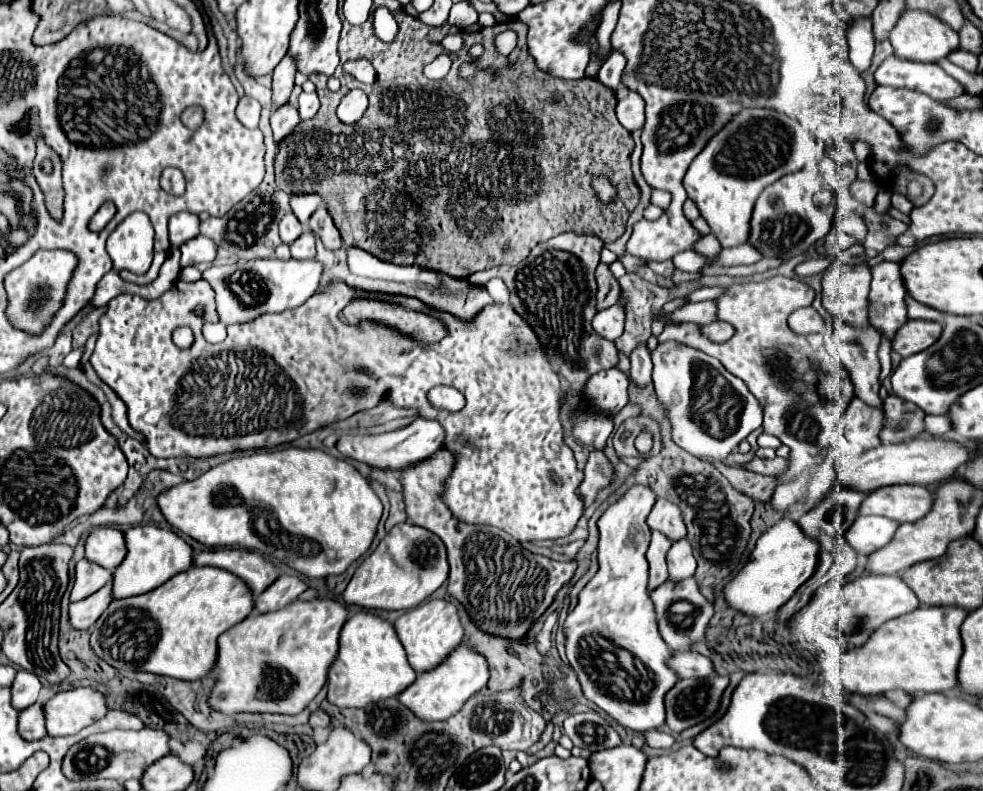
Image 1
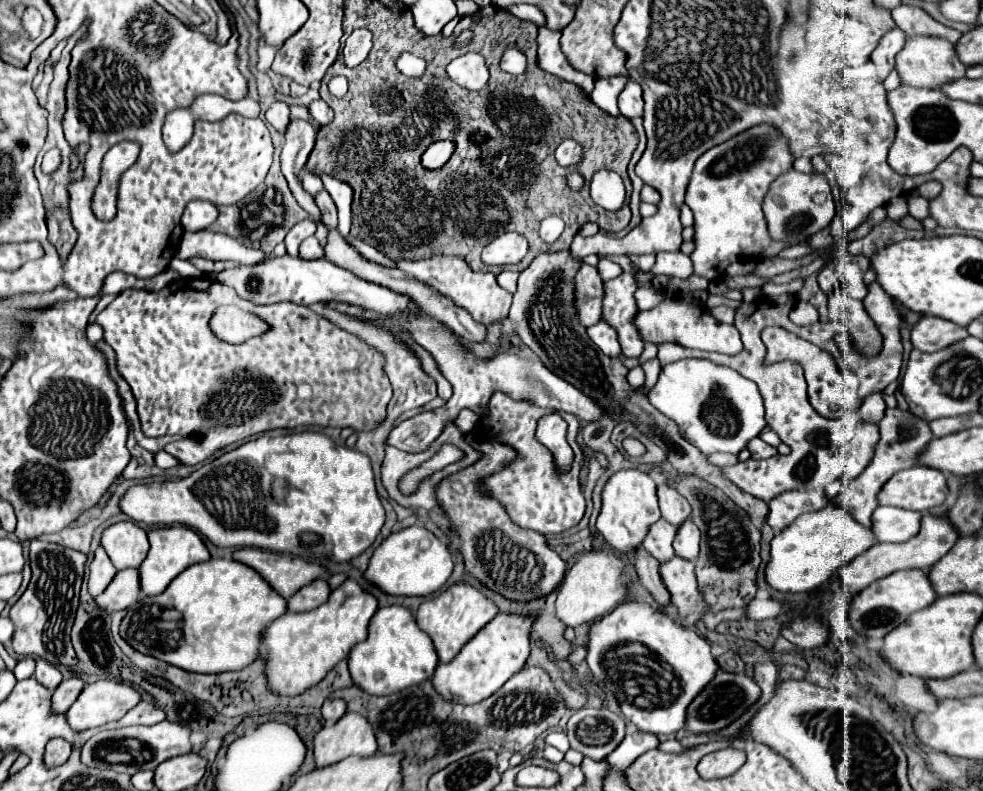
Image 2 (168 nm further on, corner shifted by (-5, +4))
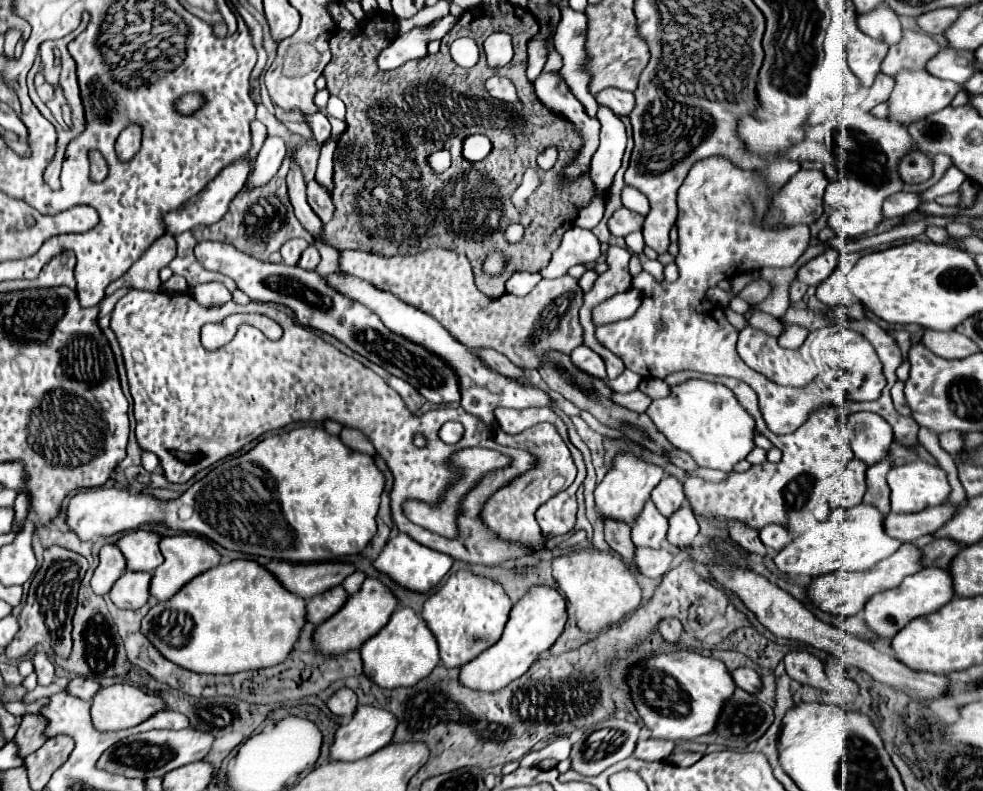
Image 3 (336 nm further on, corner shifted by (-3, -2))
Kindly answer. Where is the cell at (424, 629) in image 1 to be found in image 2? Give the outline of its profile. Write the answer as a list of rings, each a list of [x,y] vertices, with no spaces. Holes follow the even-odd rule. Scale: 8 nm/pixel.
[[[459,582],[459,584],[449,586],[445,592],[437,594],[435,598],[425,600],[419,606],[415,618],[417,618],[417,624],[431,636],[431,640],[437,648],[437,654],[439,654],[439,662],[449,662],[497,614],[499,614],[499,608],[493,600],[483,596],[477,588],[473,588],[465,582]]]

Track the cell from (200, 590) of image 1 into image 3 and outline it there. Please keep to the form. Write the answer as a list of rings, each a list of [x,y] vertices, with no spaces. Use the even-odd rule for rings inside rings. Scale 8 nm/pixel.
[[[239,558],[219,564],[187,582],[169,602],[157,602],[141,620],[141,634],[173,664],[197,674],[235,674],[275,666],[291,652],[305,624],[305,600],[289,594],[261,564]]]

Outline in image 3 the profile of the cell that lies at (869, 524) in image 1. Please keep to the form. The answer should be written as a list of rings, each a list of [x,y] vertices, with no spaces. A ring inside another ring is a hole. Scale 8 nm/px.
[[[949,502],[935,506],[935,508],[925,508],[915,514],[891,512],[885,516],[883,526],[891,538],[897,538],[901,542],[913,542],[923,534],[931,534],[931,532],[939,530],[947,520],[953,518],[955,512],[957,512],[957,508],[951,506]]]

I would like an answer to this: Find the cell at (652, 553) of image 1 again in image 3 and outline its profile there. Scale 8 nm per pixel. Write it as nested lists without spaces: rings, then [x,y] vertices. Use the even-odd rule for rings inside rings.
[[[649,500],[637,518],[637,522],[631,526],[631,540],[635,546],[647,546],[647,548],[663,548],[665,536],[667,536],[669,522],[665,516],[659,514],[655,504]]]

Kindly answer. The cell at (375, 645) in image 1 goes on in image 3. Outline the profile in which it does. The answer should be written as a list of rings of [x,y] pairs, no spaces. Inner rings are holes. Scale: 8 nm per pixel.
[[[397,608],[389,622],[361,646],[361,658],[363,674],[373,678],[377,686],[393,690],[397,686],[413,686],[421,678],[427,678],[439,664],[439,650],[425,620],[411,608]]]

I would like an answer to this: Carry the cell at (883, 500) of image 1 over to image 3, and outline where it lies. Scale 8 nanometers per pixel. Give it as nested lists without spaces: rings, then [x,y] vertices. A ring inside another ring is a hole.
[[[911,462],[895,466],[887,474],[891,488],[891,512],[921,512],[941,506],[951,494],[943,468],[927,462]]]

